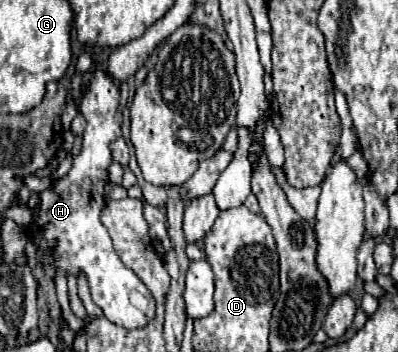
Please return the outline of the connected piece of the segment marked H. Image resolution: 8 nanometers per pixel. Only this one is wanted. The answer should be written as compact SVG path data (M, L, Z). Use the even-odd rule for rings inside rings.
M95 63L91 69L91 81L79 103L79 111L87 119L83 149L73 159L69 175L55 181L51 189L39 195L39 207L35 209L37 221L29 227L29 233L39 245L39 259L43 263L45 251L51 249L57 269L63 269L67 275L85 271L91 287L91 297L103 309L105 317L125 329L137 329L145 327L155 317L155 297L145 287L145 283L121 263L107 229L99 221L99 213L105 207L103 189L107 183L107 167L111 165L109 143L121 135L121 125L115 117L119 101L121 95L115 79Z

